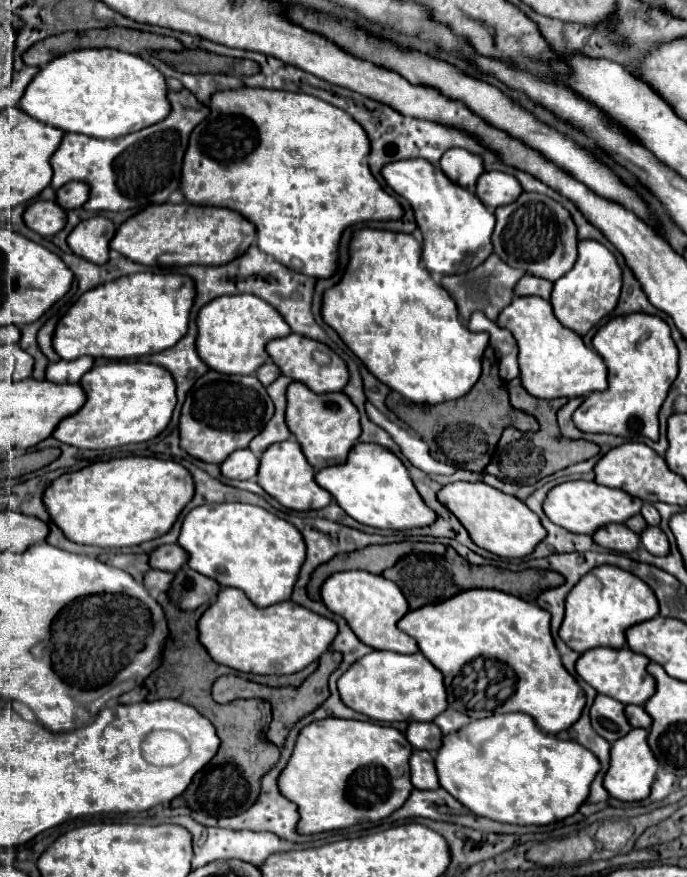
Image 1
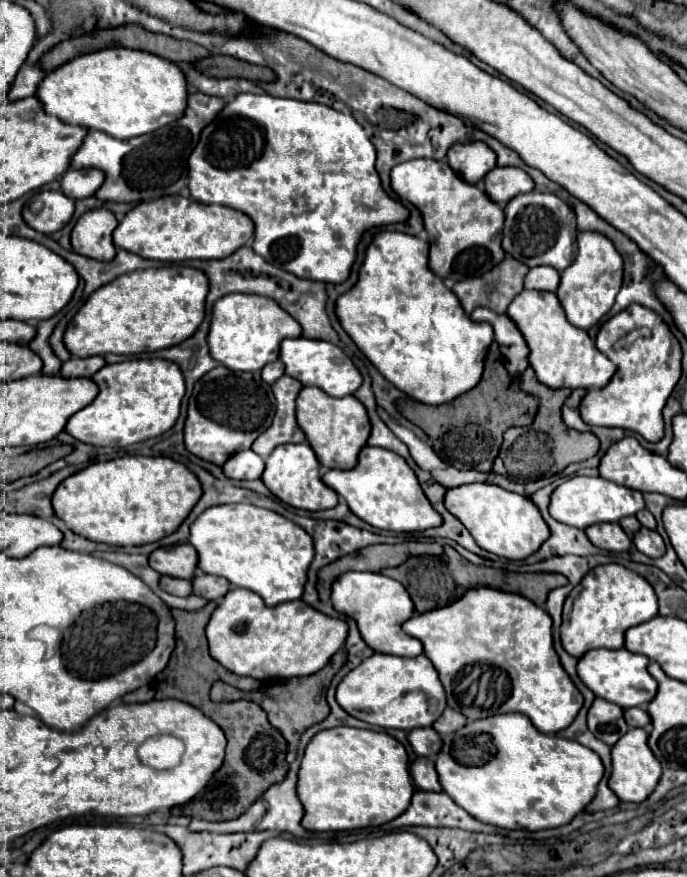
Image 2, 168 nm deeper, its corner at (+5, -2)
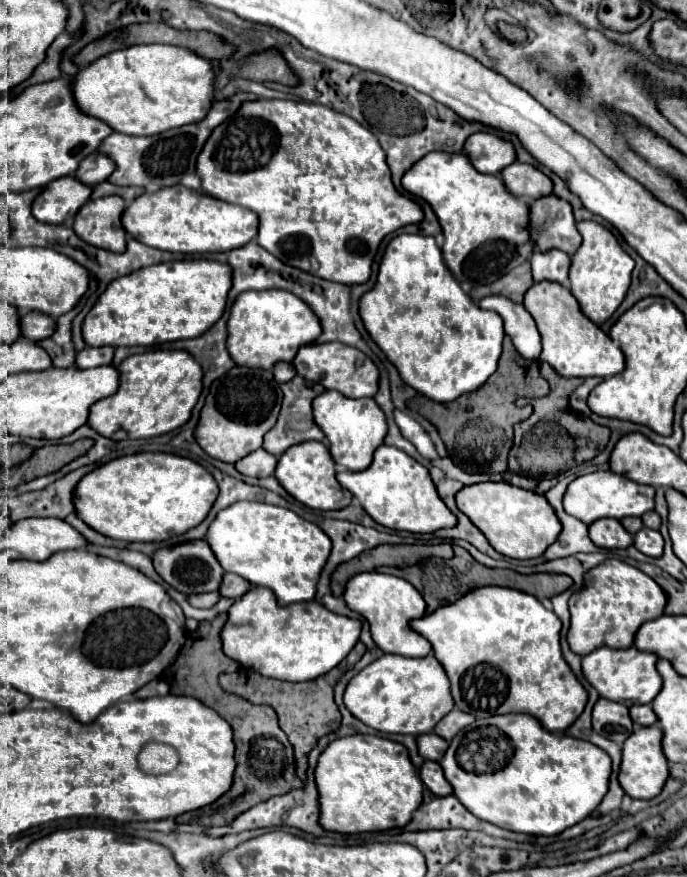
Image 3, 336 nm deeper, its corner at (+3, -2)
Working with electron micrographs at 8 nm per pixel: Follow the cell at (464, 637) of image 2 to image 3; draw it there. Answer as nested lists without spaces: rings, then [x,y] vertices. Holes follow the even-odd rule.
[[[479,587],[469,591],[455,603],[439,607],[431,615],[413,619],[411,627],[433,645],[433,653],[445,667],[451,681],[451,693],[457,709],[447,713],[447,717],[435,727],[435,733],[439,733],[447,741],[451,741],[463,727],[471,725],[475,717],[483,715],[527,713],[539,719],[541,725],[549,731],[565,731],[585,709],[587,691],[561,655],[561,619],[553,611],[545,609],[529,593],[507,587]]]

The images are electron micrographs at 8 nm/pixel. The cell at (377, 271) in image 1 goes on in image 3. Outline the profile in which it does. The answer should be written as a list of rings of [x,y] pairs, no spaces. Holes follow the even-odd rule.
[[[397,235],[381,259],[377,285],[361,299],[361,319],[375,343],[397,367],[403,381],[433,401],[453,401],[463,393],[477,391],[495,371],[503,349],[503,319],[495,311],[483,311],[461,289],[449,267],[443,263],[435,237]]]

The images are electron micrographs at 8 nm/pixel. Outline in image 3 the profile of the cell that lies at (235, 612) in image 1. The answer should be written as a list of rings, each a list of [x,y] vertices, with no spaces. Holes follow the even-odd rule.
[[[251,587],[251,591],[229,609],[221,639],[223,653],[243,667],[253,667],[253,671],[281,681],[311,681],[337,667],[355,647],[359,635],[359,619],[331,613],[317,601],[281,607],[275,593],[263,587]]]

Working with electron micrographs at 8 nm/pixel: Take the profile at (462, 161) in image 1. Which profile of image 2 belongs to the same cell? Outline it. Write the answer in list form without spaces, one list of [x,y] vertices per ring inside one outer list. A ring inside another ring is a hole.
[[[479,141],[457,143],[447,151],[449,167],[467,183],[479,183],[495,167],[495,159],[495,153]]]

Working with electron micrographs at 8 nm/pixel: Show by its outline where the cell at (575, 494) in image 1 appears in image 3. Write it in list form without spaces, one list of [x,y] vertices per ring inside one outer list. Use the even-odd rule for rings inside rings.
[[[595,471],[583,477],[577,477],[569,487],[563,497],[563,507],[569,515],[581,519],[583,523],[593,523],[595,519],[601,517],[613,517],[613,519],[623,519],[623,517],[641,517],[643,513],[655,509],[655,487],[651,485],[639,485],[623,475],[609,471]]]

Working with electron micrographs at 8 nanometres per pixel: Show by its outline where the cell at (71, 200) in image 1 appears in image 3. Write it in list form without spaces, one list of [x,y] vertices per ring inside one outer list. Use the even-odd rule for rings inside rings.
[[[95,153],[95,155],[89,155],[87,159],[83,159],[75,177],[87,185],[97,185],[97,183],[109,179],[111,171],[115,171],[115,165],[111,163],[111,159],[107,159],[107,155]]]

